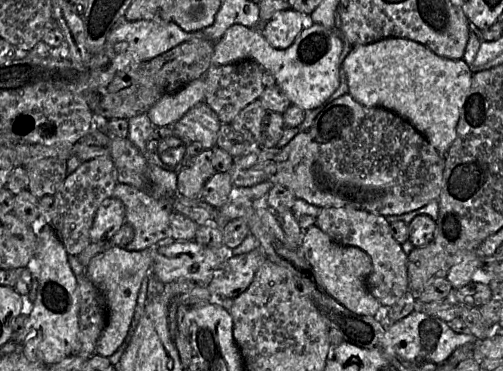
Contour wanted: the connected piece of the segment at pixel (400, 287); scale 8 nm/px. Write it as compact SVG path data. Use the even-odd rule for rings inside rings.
M327 207L321 209L315 225L335 242L360 248L370 257L372 271L366 279L366 286L381 305L391 307L405 295L408 290L408 254L392 236L385 216L352 207Z

